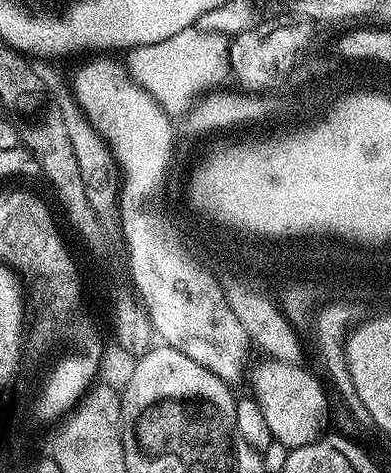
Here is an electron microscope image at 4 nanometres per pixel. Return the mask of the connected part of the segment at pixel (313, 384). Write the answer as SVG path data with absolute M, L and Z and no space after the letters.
M263 359L251 373L250 392L269 423L269 431L288 450L316 441L324 432L323 420L327 417L327 397L318 379L301 366L289 361Z

